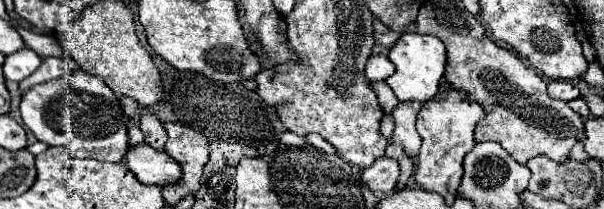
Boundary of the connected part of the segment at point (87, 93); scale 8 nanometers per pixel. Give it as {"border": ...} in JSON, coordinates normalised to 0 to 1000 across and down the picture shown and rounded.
{"border":[[[131,335],[88,392],[51,411],[35,459],[38,593],[78,699],[104,699],[121,756],[204,775],[214,699],[207,545],[187,431],[167,373]]]}

